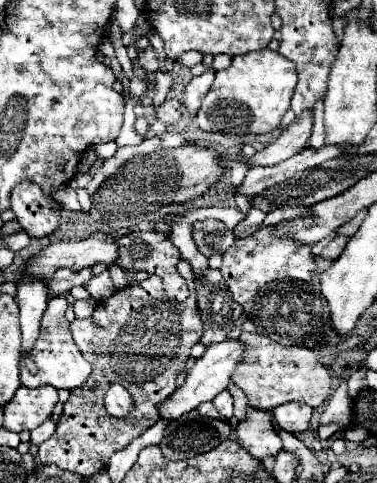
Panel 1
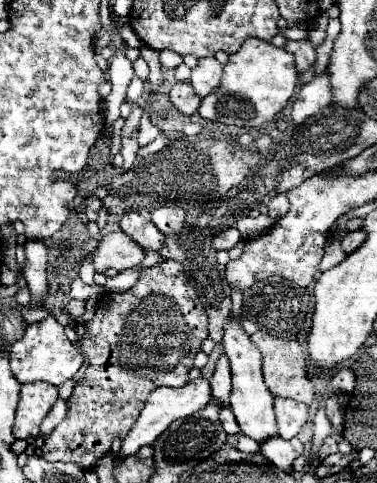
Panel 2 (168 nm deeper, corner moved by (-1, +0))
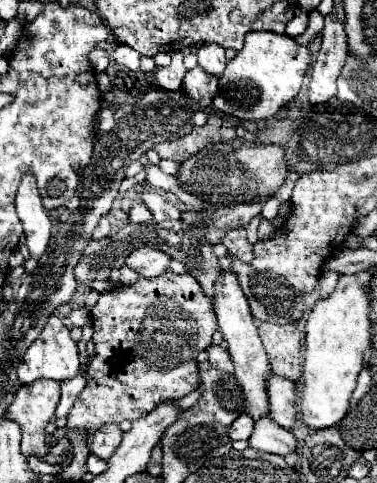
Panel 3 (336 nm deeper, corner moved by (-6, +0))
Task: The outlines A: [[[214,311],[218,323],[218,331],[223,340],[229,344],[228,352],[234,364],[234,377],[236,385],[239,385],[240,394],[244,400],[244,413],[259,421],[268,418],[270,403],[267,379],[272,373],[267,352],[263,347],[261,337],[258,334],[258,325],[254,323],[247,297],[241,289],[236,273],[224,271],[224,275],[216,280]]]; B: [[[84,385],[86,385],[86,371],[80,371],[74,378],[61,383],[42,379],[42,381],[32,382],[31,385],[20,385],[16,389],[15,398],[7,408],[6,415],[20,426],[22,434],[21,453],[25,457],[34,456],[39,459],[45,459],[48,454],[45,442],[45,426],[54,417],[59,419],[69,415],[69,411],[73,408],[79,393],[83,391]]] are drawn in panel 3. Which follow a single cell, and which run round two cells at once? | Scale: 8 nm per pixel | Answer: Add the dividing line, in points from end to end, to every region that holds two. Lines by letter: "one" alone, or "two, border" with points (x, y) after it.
A: one
B: two, border (60, 383), (59, 398), (53, 412), (54, 416)

